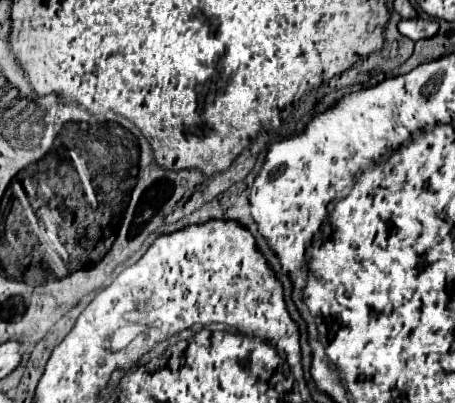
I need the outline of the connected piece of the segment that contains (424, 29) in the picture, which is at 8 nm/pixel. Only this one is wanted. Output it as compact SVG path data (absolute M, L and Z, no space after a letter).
M402 19L398 23L398 29L408 39L420 41L420 39L434 37L438 33L438 23L436 21L426 21L426 19Z

